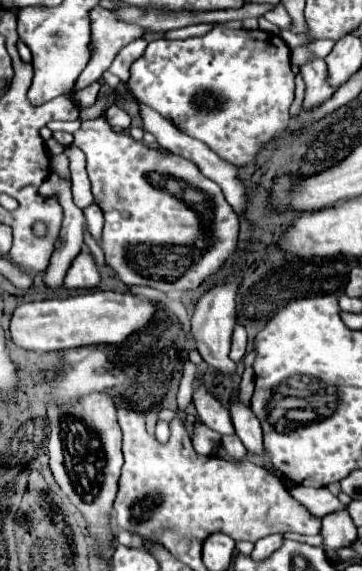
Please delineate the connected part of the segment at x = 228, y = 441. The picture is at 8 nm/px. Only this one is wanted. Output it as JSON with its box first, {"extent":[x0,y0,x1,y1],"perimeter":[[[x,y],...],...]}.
{"extent":[221,434,247,456],"perimeter":[[[237,434],[221,436],[221,444],[223,444],[223,448],[225,448],[231,456],[245,456],[245,454],[247,454],[247,450],[245,450],[243,442],[237,438]]]}

